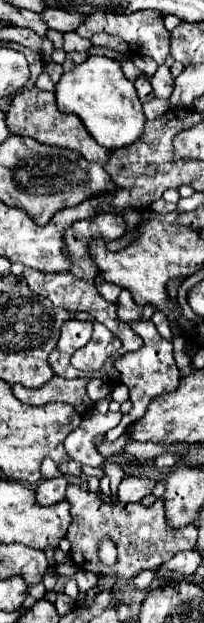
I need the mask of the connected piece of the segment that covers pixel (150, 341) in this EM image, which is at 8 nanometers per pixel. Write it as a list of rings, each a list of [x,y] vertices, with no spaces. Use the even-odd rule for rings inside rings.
[[[148,320],[148,322],[134,322],[130,324],[130,328],[144,340],[144,346],[136,352],[128,352],[124,354],[120,360],[116,360],[114,368],[118,370],[118,376],[120,376],[120,382],[126,384],[130,388],[130,400],[132,400],[132,410],[128,412],[130,416],[130,422],[120,422],[114,430],[110,430],[106,436],[108,440],[116,440],[120,434],[126,432],[128,424],[140,420],[150,404],[150,400],[154,400],[154,396],[160,396],[160,394],[166,394],[166,392],[174,392],[174,388],[178,388],[180,384],[180,370],[174,362],[174,352],[172,352],[172,340],[166,340],[158,334],[158,330],[154,328],[154,324]]]

